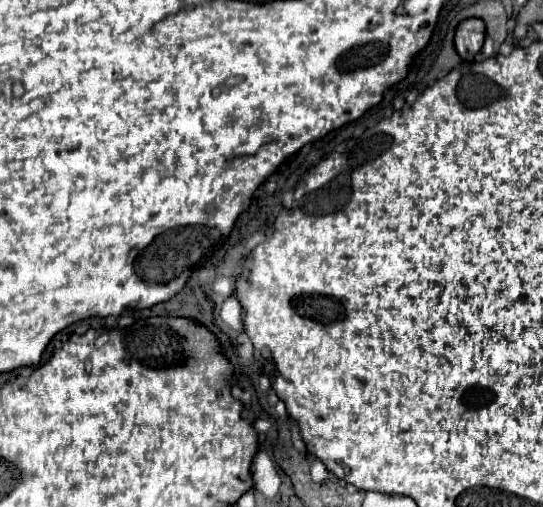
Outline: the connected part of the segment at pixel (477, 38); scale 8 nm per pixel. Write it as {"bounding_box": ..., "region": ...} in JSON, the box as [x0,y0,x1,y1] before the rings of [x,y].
{"bounding_box":[454,17,486,63],"region":[[[468,17],[464,21],[460,21],[460,25],[456,27],[456,35],[454,35],[454,45],[458,55],[472,63],[474,55],[482,49],[484,45],[484,37],[486,37],[486,27],[484,21],[478,17]]]}

